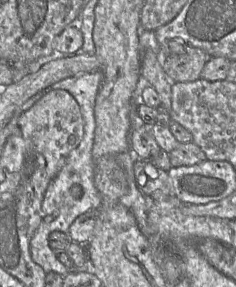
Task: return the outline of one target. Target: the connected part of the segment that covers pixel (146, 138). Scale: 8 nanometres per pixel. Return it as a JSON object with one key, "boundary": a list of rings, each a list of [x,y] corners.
{"boundary":[[[130,124],[129,145],[135,159],[151,161],[156,167],[169,171],[172,167],[169,153],[159,147],[152,133],[152,126],[142,126],[132,129]]]}

